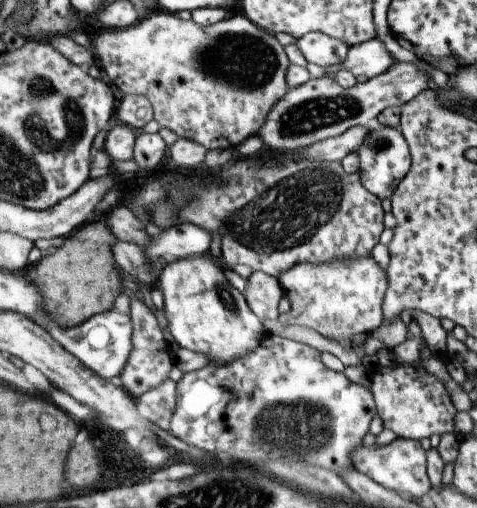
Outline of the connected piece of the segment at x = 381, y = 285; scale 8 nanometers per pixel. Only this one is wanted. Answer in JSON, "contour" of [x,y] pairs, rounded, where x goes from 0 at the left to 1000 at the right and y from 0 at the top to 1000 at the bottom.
{"contour":[[[782,506],[753,508],[753,512],[748,508],[702,508],[690,520],[627,516],[602,535],[589,535],[583,553],[610,594],[610,610],[602,616],[587,616],[585,634],[652,646],[681,665],[704,669],[719,685],[738,683],[742,659],[782,654],[803,632],[803,583],[813,567],[813,539],[795,528],[795,520],[782,512]]]}

